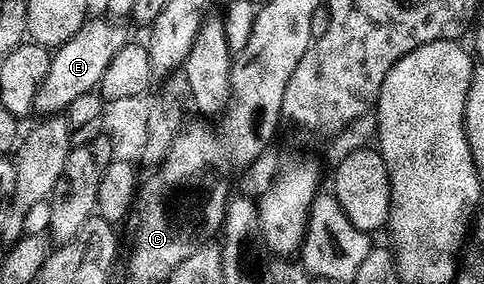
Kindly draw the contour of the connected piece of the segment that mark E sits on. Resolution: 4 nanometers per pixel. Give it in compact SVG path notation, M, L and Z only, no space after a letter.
M96 16L87 19L76 38L53 53L48 78L36 98L37 111L42 112L45 109L46 114L50 116L67 113L70 106L101 87L102 80L117 54L132 40L123 23L112 22Z

